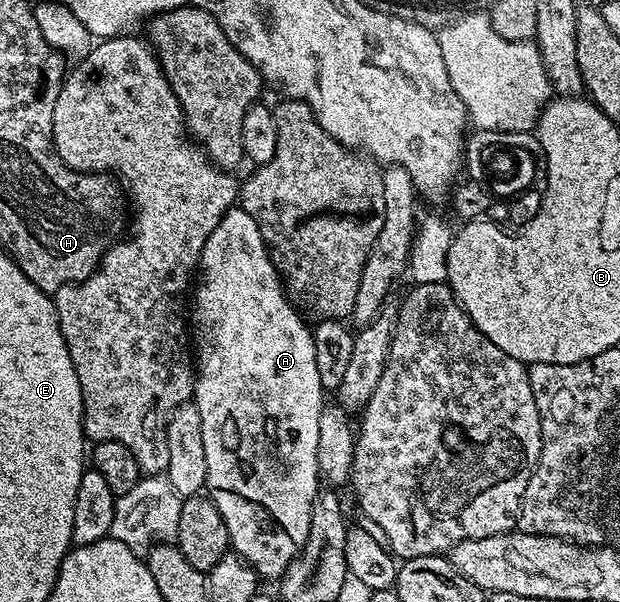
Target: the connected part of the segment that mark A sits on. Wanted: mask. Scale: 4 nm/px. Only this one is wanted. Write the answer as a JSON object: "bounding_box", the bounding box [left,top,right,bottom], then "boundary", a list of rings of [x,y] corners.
{"bounding_box":[190,207,326,578],"boundary":[[[242,207],[229,208],[218,222],[218,226],[214,226],[214,230],[206,238],[206,246],[200,255],[198,279],[190,296],[190,336],[194,341],[196,373],[196,385],[192,395],[198,414],[202,418],[202,446],[206,450],[206,495],[214,502],[214,506],[218,506],[222,522],[226,522],[231,551],[242,557],[260,578],[283,576],[290,562],[302,550],[306,534],[310,534],[310,506],[314,506],[314,498],[322,484],[318,470],[318,418],[326,407],[326,389],[318,382],[318,366],[314,363],[313,329],[307,328],[304,323],[305,317],[292,305],[280,275],[272,265],[272,254],[267,242],[262,238],[262,230],[258,230],[258,222],[254,222],[254,218],[250,218],[250,214],[246,214]]]}

